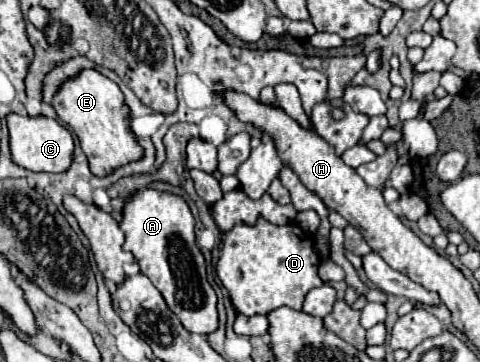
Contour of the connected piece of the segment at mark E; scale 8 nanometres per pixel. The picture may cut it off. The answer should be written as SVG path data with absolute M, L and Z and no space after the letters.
M84 70L76 78L64 82L52 106L58 112L60 120L76 132L94 176L108 176L116 168L136 162L144 156L144 148L138 144L136 136L130 130L130 108L124 100L122 90L100 72Z

